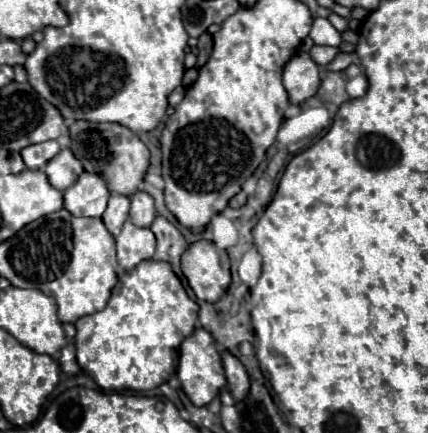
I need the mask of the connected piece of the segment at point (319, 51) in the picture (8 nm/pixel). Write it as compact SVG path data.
M315 45L315 47L309 51L311 59L313 59L317 65L321 65L321 67L329 65L329 63L335 59L337 53L339 53L339 47L321 47L321 45Z

